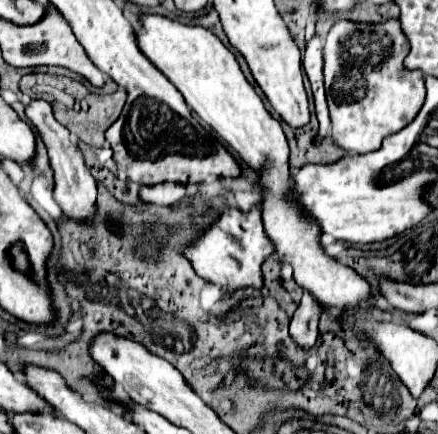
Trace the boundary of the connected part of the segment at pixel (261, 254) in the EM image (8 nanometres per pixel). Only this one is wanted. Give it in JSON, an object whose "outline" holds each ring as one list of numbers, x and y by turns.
{"outline":[[254,204,250,214,232,208,226,210,218,218,218,222,212,228,208,228,194,246,184,248,184,254,192,262,196,274,200,274,210,284,222,286,222,290,228,294,244,288,262,290,264,288,262,264,272,254,272,242,268,240,262,228,258,204]]}

